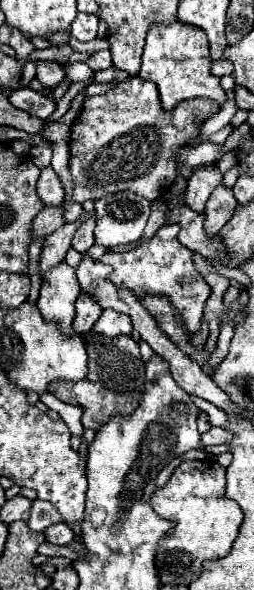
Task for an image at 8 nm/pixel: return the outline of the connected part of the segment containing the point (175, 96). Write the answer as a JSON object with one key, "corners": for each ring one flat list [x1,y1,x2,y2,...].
{"corners":[[178,20,172,24,150,26,138,76,152,80,158,86,164,110,172,110,172,106,178,102,200,96,212,98,216,102,226,102,226,92,220,86,220,78,212,76,210,72,210,50,204,30]]}

